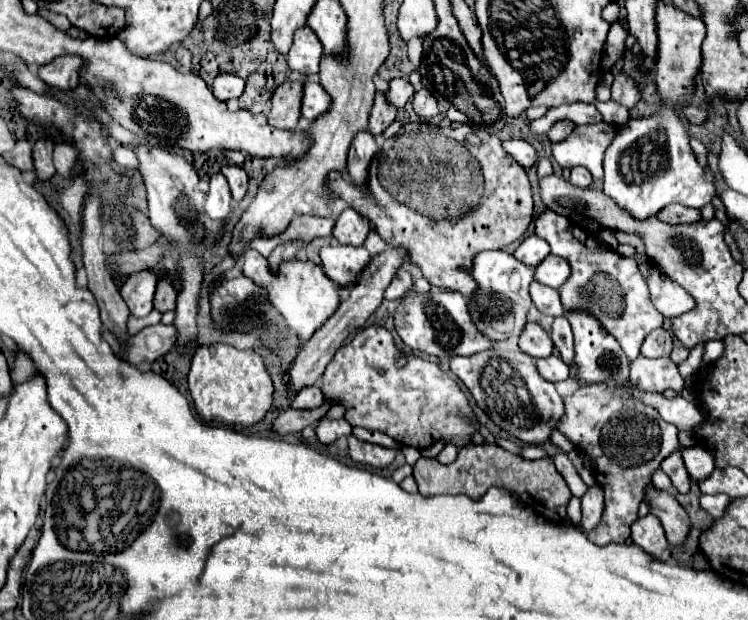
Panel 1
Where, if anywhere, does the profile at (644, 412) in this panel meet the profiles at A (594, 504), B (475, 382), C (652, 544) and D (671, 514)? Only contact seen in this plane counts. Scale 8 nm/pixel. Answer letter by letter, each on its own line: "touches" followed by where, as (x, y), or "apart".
A: touches (603, 506)
B: touches (562, 415)
C: touches (631, 526)
D: touches (646, 490)

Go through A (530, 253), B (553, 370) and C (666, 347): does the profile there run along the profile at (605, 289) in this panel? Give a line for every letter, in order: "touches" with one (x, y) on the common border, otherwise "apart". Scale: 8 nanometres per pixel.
A: touches (545, 241)
B: apart
C: touches (645, 338)

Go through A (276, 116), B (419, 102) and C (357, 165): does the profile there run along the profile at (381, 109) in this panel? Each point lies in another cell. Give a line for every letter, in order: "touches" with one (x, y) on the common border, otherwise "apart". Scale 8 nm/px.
A: apart
B: apart
C: touches (372, 135)

